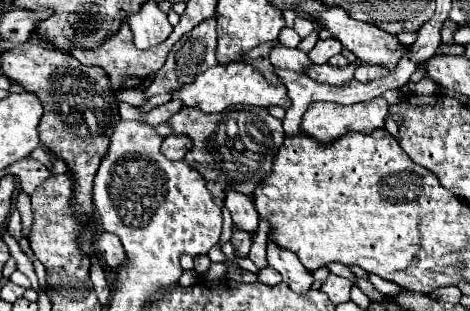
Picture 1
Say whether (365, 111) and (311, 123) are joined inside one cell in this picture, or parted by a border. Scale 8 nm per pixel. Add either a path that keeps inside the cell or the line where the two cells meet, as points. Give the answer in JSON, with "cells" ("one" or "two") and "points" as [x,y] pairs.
{"cells":"one","points":[[338,121]]}

